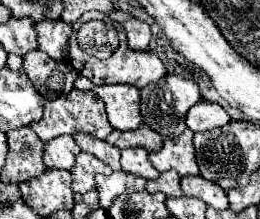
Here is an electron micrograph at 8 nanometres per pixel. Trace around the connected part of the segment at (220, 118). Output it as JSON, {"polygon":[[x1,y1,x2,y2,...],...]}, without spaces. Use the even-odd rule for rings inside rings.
{"polygon":[[206,100,196,102,186,114,186,124,192,132,202,132,202,130,210,130,216,126,226,126,228,122,230,122,230,116,226,114,226,110,220,104,206,102]]}

